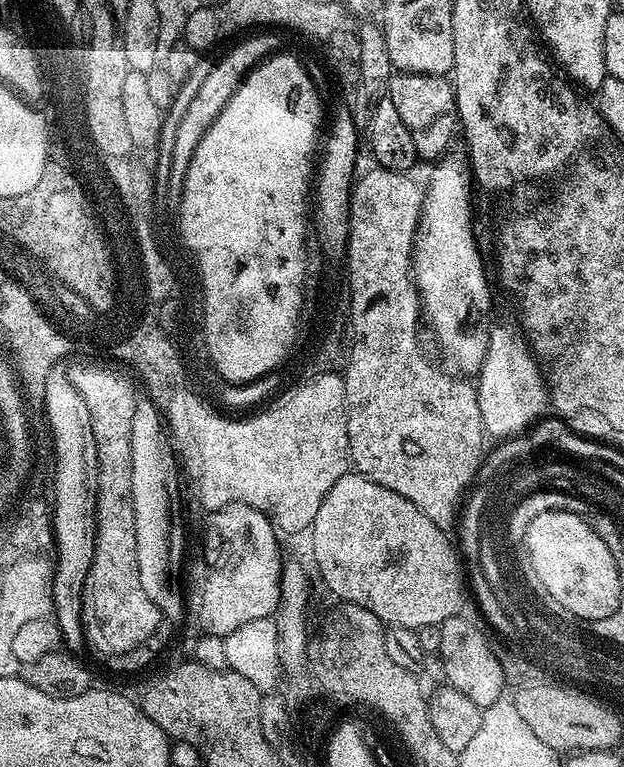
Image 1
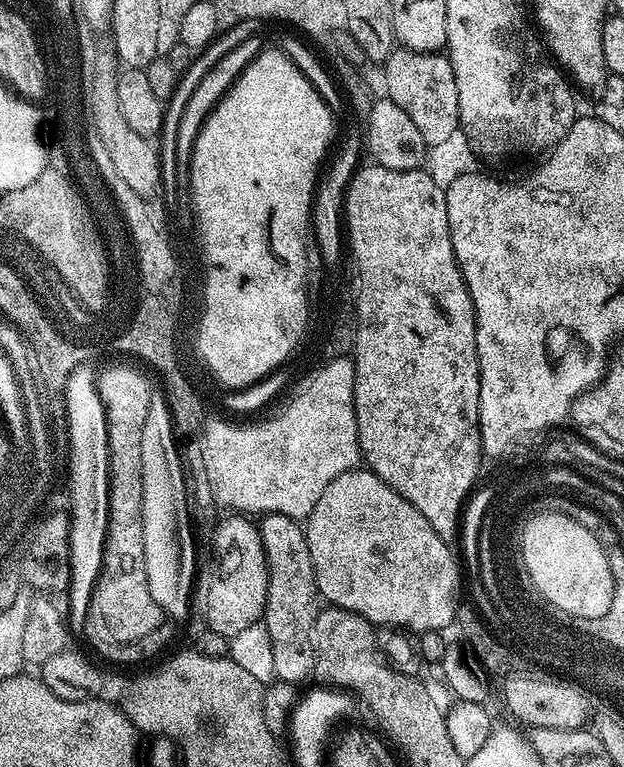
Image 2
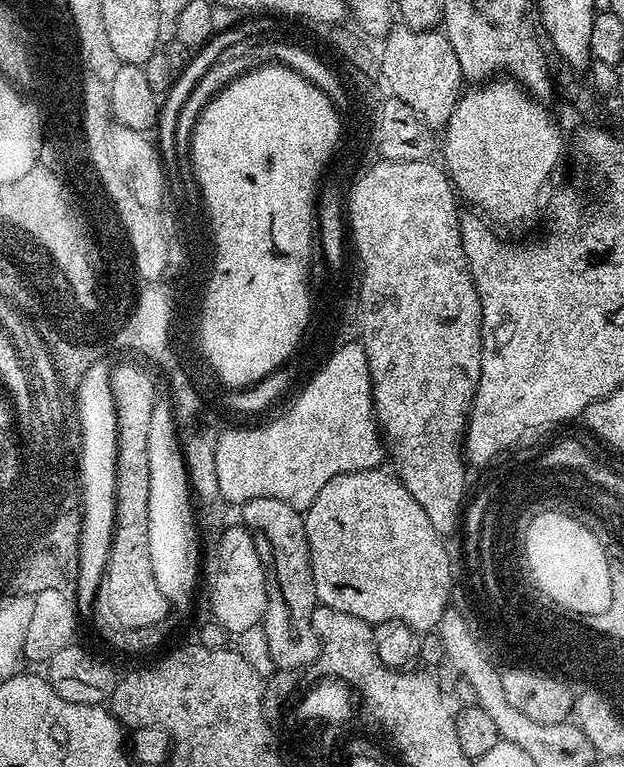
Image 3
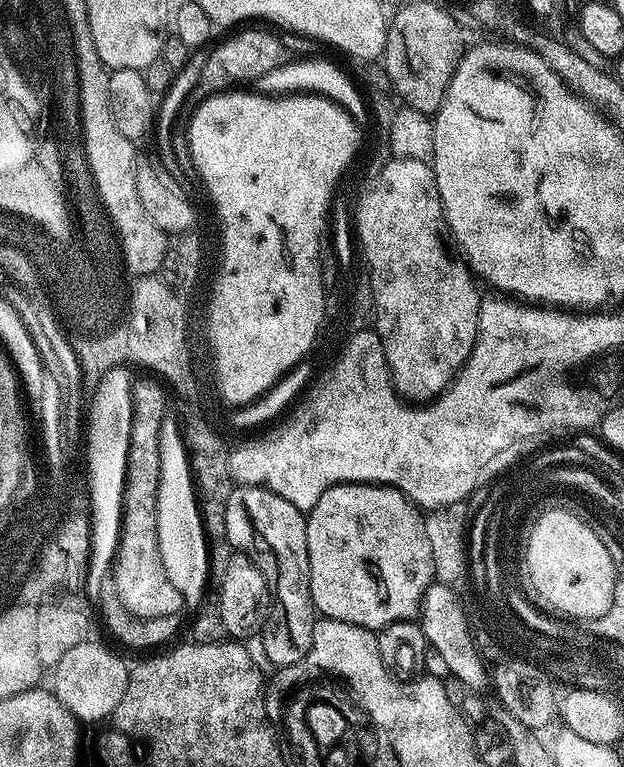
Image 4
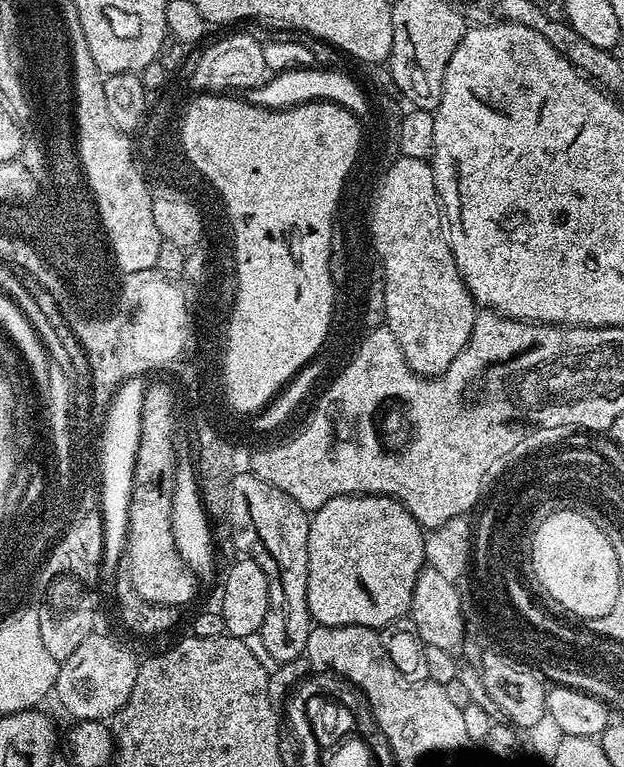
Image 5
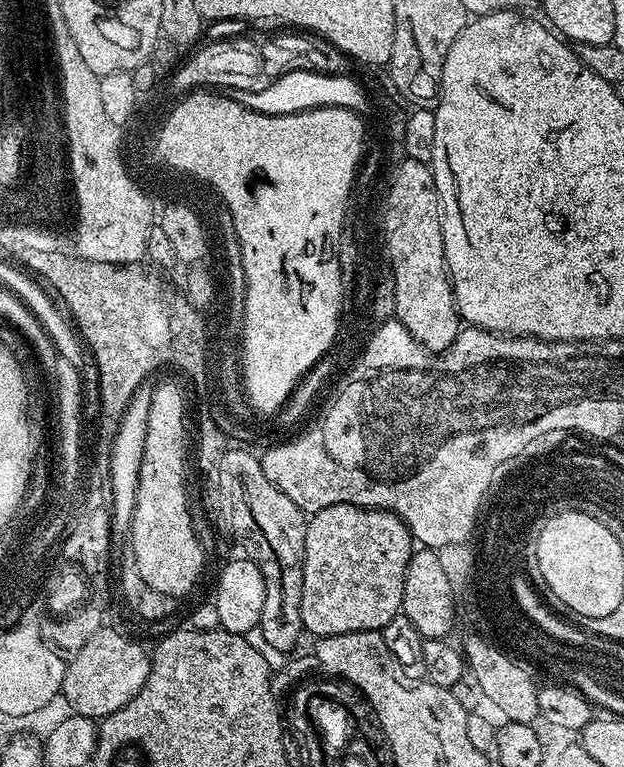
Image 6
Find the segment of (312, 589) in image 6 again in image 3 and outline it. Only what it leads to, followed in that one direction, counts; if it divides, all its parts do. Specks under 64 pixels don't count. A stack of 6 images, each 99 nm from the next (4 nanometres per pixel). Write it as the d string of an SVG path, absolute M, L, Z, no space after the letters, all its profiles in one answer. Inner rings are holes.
M378 467L367 468L361 472L337 474L334 478L330 478L330 482L326 482L326 486L322 486L322 490L318 490L318 498L314 498L312 505L303 513L314 588L319 589L316 599L325 608L342 610L342 614L354 614L354 618L362 618L370 625L397 620L406 622L406 626L410 626L415 632L428 634L439 629L441 618L450 608L448 599L452 596L452 564L448 561L448 548L444 545L447 543L445 537L440 536L438 530L434 530L430 518L426 518L426 510L422 510L422 506L418 506L418 502L414 502L414 494L410 494L410 490L406 490L404 483L395 474L391 471L384 471L383 467Z

